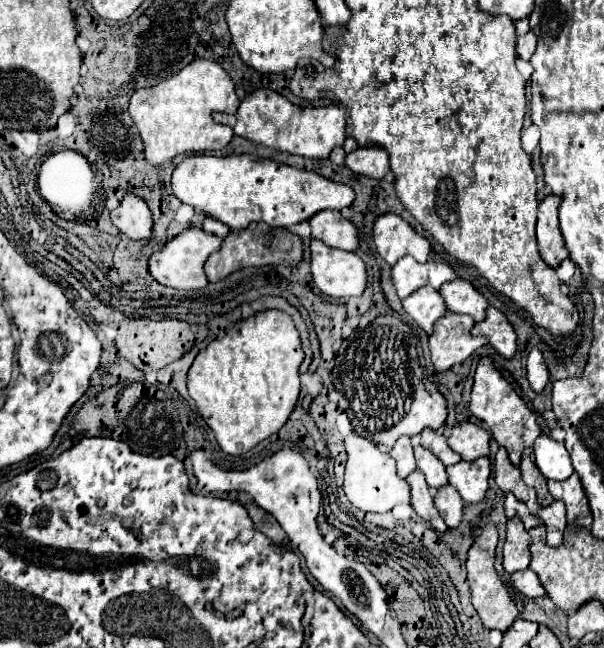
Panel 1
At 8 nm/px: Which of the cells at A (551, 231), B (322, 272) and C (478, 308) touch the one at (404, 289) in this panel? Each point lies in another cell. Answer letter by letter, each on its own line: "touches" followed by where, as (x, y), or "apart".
A: apart
B: apart
C: touches (447, 282)

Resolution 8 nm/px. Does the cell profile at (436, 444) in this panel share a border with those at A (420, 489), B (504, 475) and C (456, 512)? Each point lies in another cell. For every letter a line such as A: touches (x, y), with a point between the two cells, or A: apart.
A: apart
B: apart
C: apart

